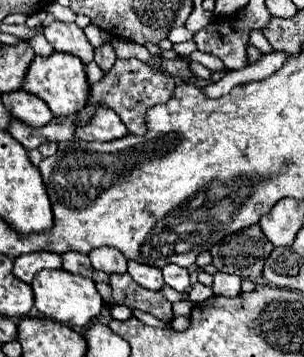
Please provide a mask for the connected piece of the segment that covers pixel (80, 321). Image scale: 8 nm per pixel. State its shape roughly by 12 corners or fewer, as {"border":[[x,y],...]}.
{"border":[[40,271],[34,305],[52,321],[84,327],[100,315],[92,279]]}

